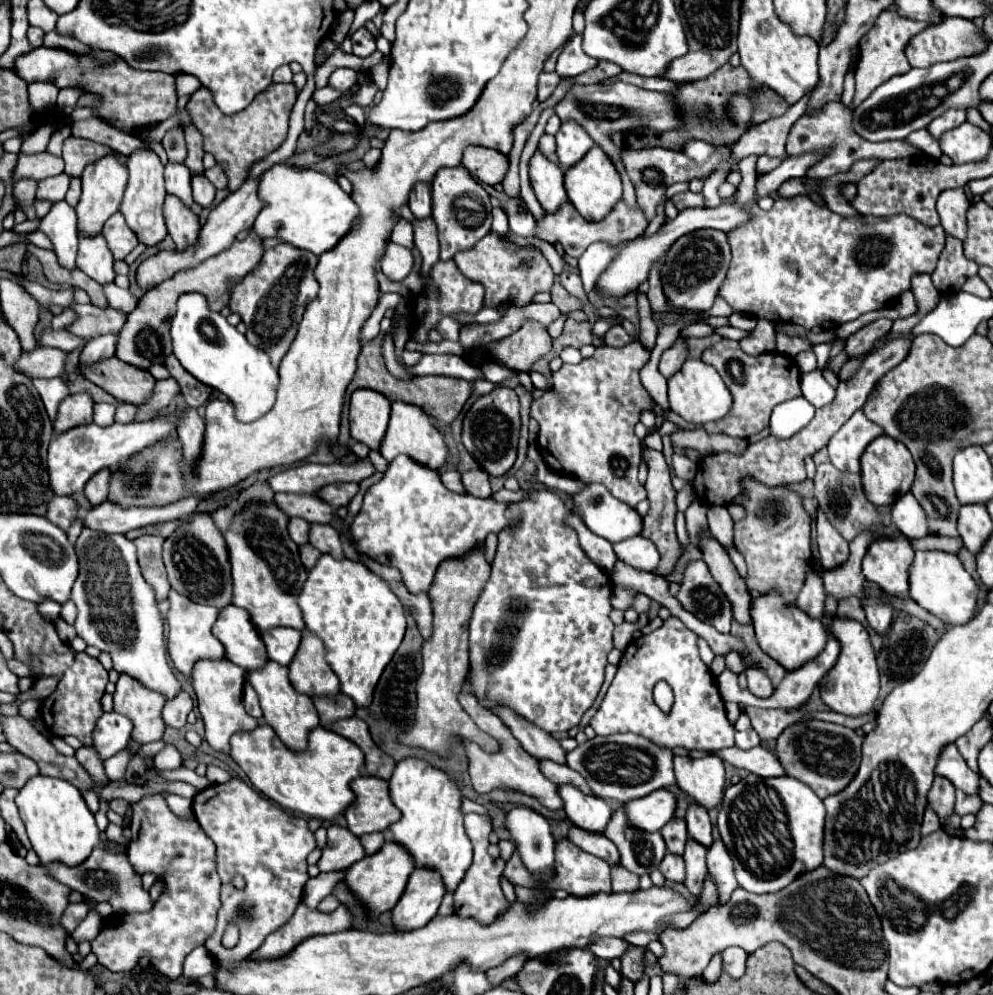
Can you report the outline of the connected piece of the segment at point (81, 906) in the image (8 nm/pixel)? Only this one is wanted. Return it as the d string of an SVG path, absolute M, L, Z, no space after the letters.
M72 903L72 905L64 911L64 915L62 915L62 919L60 919L60 925L66 929L66 933L72 933L72 931L78 927L78 923L84 919L84 915L86 915L88 911L90 911L90 909L88 909L86 903Z

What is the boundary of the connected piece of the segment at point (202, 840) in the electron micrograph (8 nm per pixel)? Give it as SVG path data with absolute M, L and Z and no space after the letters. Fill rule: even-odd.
M162 795L144 797L132 807L132 841L128 847L128 859L140 873L154 871L160 881L166 881L166 889L154 903L152 911L116 917L106 923L116 927L104 927L98 933L92 941L92 953L98 957L98 963L110 971L132 971L140 957L150 957L160 973L178 979L186 955L202 945L216 927L216 913L220 909L216 849L208 835L204 835L202 827L194 819L184 821L176 817Z

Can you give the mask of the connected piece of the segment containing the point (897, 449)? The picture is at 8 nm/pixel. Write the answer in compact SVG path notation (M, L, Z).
M882 435L872 439L872 443L866 447L862 459L860 459L862 467L860 467L860 475L862 475L862 487L864 493L868 497L870 503L874 505L892 505L892 501L896 501L900 495L908 493L912 483L914 483L914 461L910 451L904 447L904 443Z

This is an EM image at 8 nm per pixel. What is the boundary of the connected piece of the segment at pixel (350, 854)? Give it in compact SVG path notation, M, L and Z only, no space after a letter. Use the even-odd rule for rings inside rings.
M332 825L328 827L328 845L322 851L318 861L320 871L346 871L356 861L364 859L364 847L360 839L348 829Z

